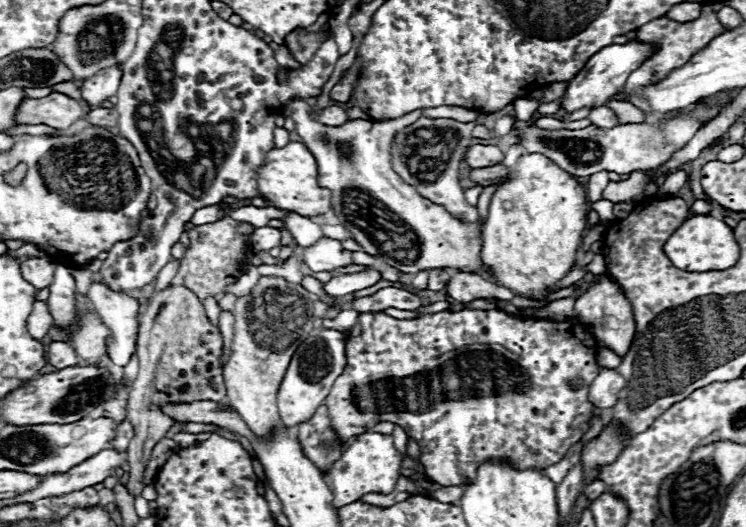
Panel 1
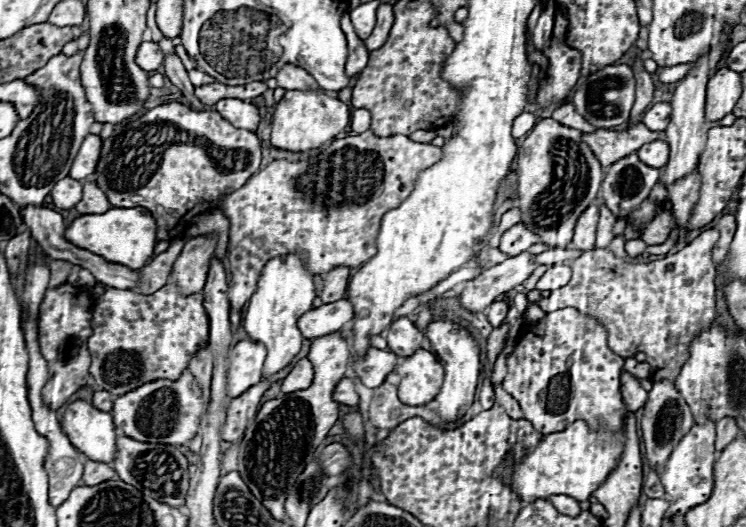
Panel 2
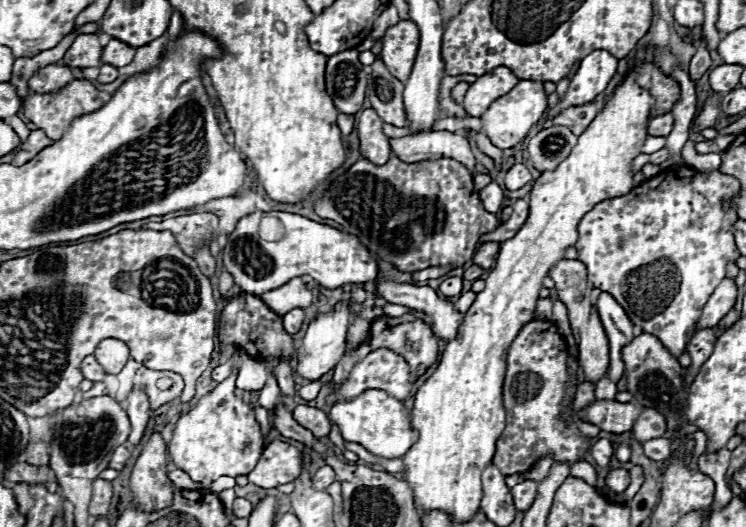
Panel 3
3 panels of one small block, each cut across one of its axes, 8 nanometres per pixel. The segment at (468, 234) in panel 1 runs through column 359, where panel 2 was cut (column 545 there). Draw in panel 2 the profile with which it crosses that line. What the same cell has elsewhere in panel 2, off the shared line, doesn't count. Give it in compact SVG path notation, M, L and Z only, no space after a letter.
M546 118L540 120L518 148L518 200L522 222L548 246L566 248L572 242L578 216L596 198L602 170L598 158L582 140L582 132Z

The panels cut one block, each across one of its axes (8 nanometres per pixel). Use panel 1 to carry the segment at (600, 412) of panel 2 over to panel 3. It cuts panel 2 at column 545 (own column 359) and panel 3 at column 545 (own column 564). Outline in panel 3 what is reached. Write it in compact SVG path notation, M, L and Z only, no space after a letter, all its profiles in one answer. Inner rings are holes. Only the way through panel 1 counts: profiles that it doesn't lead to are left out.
M532 320L522 326L507 354L507 370L503 385L506 408L506 428L496 442L494 464L502 474L520 474L530 470L542 456L556 454L558 462L578 462L590 446L590 440L580 436L572 422L572 404L566 410L568 424L558 414L562 410L566 380L568 380L568 348L552 322ZM520 373L520 378L515 378Z

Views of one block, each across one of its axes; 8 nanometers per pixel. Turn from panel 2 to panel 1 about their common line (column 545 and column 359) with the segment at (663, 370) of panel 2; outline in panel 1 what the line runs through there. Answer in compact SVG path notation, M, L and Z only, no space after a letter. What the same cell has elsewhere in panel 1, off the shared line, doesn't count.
M382 288L372 296L362 296L352 300L350 308L358 312L380 312L386 308L398 308L398 310L418 310L422 306L422 300L416 294L410 294L402 288Z

